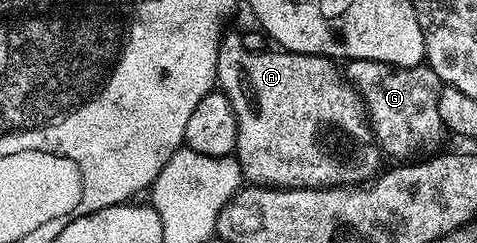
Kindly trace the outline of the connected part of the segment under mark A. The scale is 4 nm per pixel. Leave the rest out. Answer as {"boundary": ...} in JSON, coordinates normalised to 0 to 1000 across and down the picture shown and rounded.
{"boundary":[[[468,132],[457,173],[453,226],[453,350],[455,362],[486,424],[491,494],[499,502],[499,572],[495,584],[495,642],[507,691],[509,733],[535,761],[564,761],[585,778],[688,778],[696,761],[748,761],[765,753],[795,708],[792,646],[797,650],[795,597],[778,547],[771,510],[771,469],[753,370],[727,333],[713,296],[711,276],[694,239],[662,222],[621,222],[597,210],[583,218],[530,218],[507,189],[507,152],[499,136]]]}

